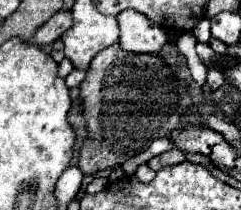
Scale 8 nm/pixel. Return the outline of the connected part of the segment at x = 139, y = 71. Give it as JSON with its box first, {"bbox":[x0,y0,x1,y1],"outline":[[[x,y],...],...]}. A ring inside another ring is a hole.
{"bbox":[79,43,193,175],"outline":[[[119,43],[101,51],[81,83],[89,137],[81,147],[79,167],[85,175],[123,165],[133,155],[145,151],[155,139],[167,137],[185,109],[193,107],[191,87],[185,85],[157,55],[129,53]]]}

